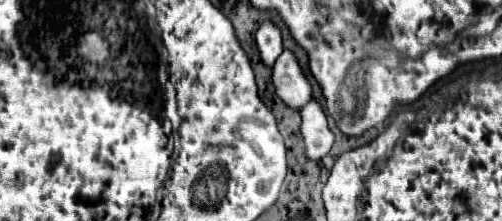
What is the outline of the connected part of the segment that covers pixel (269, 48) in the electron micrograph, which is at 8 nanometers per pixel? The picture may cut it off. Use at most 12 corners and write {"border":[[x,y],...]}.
{"border":[[265,23],[257,29],[261,61],[273,67],[283,51],[279,27]]}

